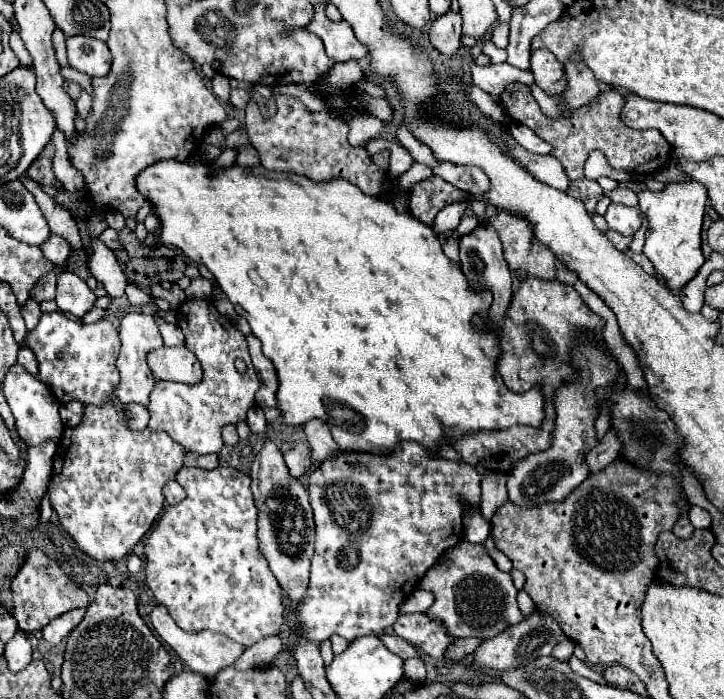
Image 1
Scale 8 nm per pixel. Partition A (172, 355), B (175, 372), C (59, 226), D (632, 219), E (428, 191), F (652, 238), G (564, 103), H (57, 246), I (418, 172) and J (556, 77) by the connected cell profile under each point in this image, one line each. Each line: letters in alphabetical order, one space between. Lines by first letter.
A B
C
D
E
F
G
H
I
J

